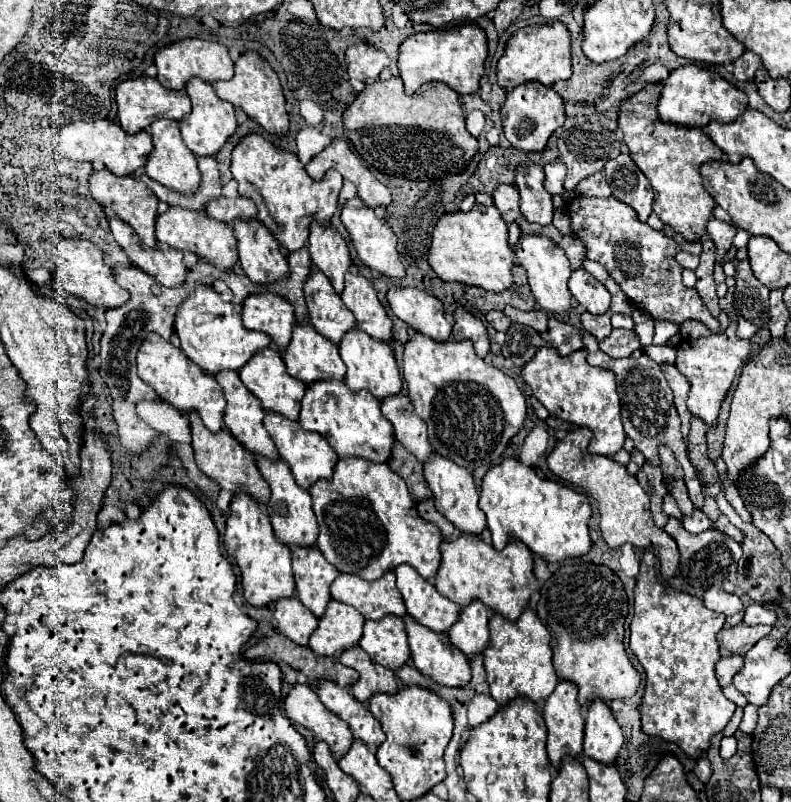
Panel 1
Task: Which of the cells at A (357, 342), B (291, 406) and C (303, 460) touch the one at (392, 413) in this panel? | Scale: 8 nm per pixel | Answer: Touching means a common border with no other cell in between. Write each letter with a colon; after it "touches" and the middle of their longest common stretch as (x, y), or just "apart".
A: touches (390, 396)
B: apart
C: apart

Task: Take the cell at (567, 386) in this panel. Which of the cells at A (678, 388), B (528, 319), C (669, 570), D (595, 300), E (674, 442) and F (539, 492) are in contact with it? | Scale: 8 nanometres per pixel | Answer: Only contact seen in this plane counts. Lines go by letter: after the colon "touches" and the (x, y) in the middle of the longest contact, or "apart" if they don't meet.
A: apart
B: apart
C: touches (590, 442)
D: apart
E: touches (616, 388)
F: apart

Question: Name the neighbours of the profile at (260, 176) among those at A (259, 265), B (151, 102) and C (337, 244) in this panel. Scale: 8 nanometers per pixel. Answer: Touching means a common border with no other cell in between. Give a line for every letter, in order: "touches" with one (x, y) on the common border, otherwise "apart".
A: touches (272, 233)
B: apart
C: touches (309, 227)

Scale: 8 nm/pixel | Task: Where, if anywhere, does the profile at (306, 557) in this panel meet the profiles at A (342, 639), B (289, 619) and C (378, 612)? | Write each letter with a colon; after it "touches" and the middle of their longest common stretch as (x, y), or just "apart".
A: touches (325, 608)
B: touches (306, 606)
C: touches (331, 583)

